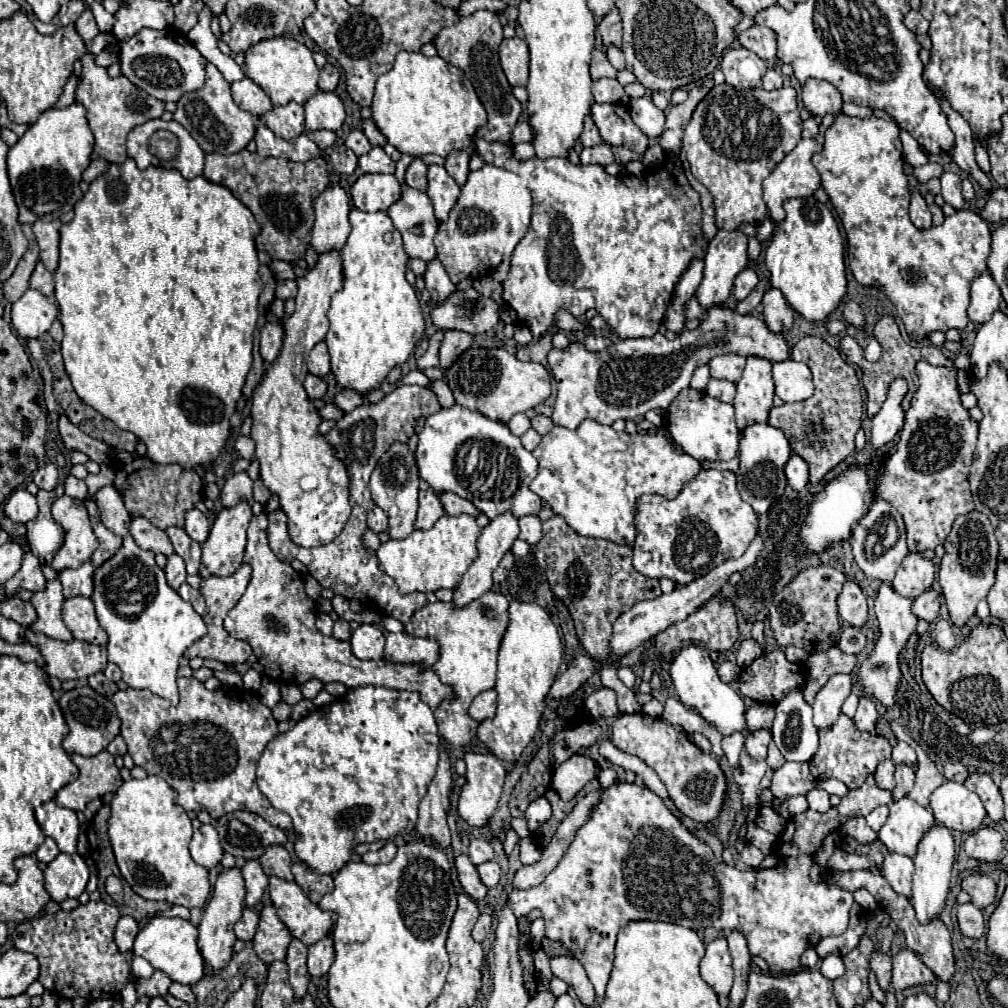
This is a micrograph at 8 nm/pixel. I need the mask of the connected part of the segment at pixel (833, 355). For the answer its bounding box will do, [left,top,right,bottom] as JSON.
[768,336,862,484]

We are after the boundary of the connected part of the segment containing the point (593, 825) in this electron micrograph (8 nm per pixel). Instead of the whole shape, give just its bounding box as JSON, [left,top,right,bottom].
[508,782,854,1002]

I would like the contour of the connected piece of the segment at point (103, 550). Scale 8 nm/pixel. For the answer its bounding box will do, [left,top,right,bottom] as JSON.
[92,518,120,566]

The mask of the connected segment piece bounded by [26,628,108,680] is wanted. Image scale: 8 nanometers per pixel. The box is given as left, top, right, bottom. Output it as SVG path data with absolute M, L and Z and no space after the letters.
M26 628L26 640L40 648L48 668L46 674L48 676L56 676L58 680L84 680L96 672L102 672L108 664L106 660L106 648L104 646L94 646L94 644L84 644L82 640L72 640L68 644L60 642L60 640L48 640L46 636L32 636L32 630Z

